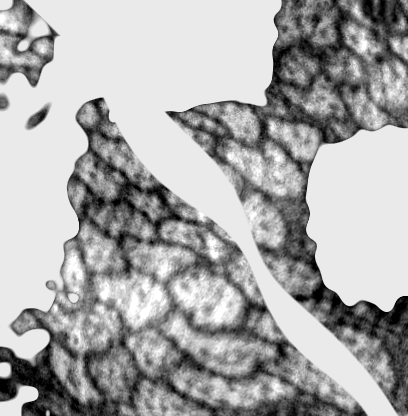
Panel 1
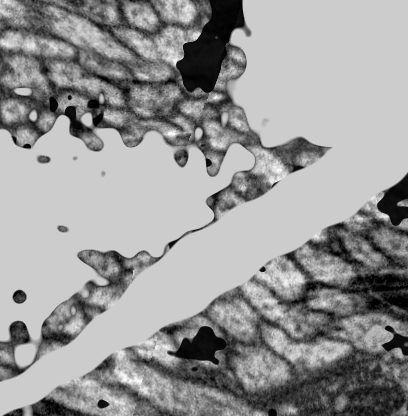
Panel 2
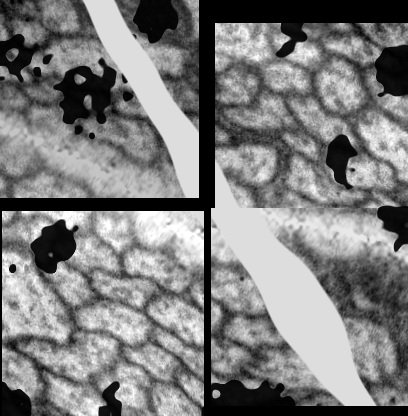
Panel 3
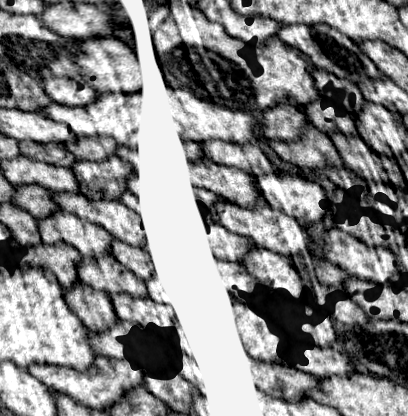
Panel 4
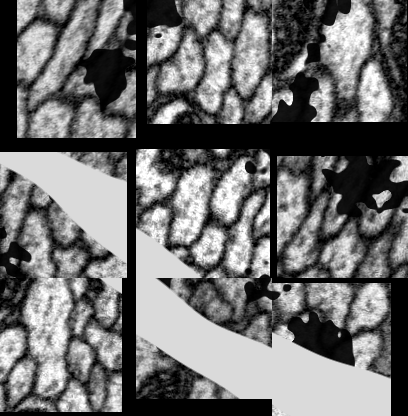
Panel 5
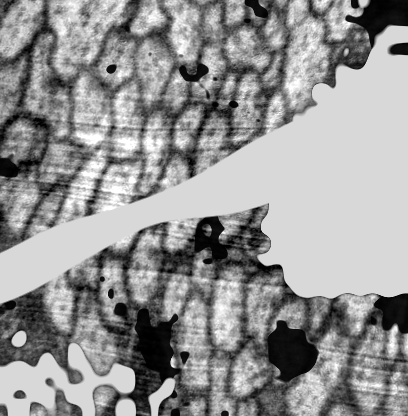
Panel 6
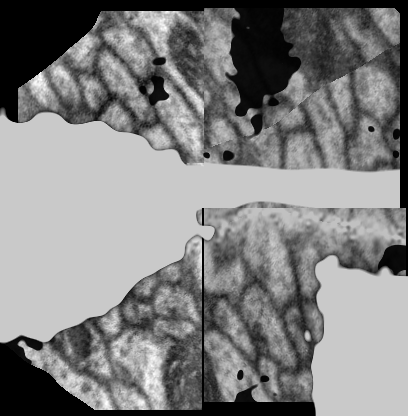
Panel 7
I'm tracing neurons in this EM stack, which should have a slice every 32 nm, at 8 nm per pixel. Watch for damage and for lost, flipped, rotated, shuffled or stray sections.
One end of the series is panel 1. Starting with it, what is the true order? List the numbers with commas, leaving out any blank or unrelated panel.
1, 3, 4, 2, 6, 7, 5

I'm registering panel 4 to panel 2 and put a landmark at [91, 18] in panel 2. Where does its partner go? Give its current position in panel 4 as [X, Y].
[20, 107]

